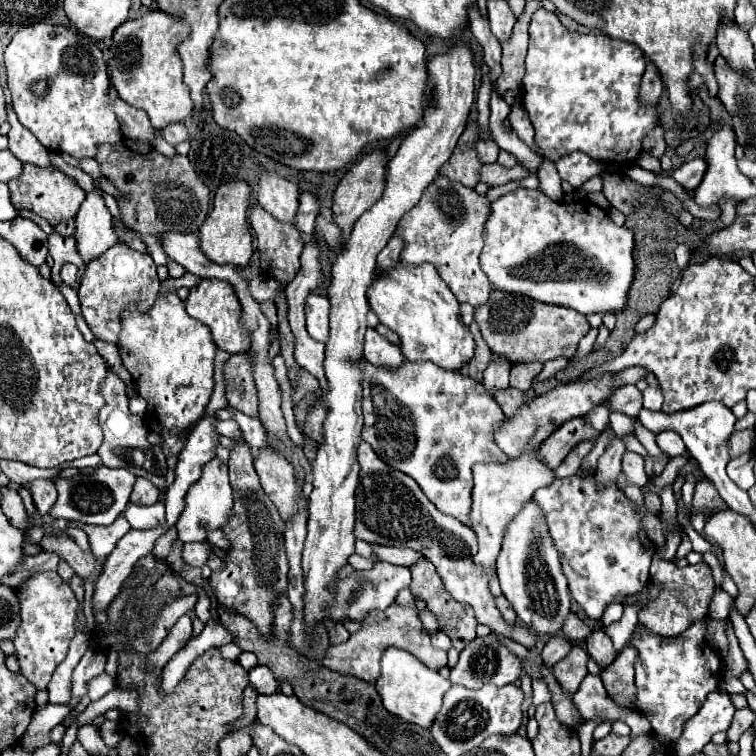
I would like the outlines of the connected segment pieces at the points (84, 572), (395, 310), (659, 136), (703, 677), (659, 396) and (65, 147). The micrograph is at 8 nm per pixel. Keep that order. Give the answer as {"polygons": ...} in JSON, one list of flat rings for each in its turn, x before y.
{"polygons":[[[61,534,59,537,55,535,45,535,43,541,39,543,43,549,51,549,55,553,61,555,61,559,65,559,75,573,87,581,89,577,99,577,103,571,103,563,105,559,97,559,91,551,83,551,71,537,66,534]],[[397,263,391,273,373,279,367,297,379,321,401,337,401,353,407,361,427,359,447,371,461,371,471,361,475,351,473,335,461,321,457,297,433,265,411,267]],[[653,129,651,133,647,133,643,137,641,145,643,145,645,153,649,153,649,155,653,155,653,157,659,159,665,153,665,147,667,147,665,141,663,141,663,129]],[[709,615,701,621,691,623,683,633,671,641,663,641,661,635,653,633,649,627,639,623,635,631,633,647,639,657,635,661,635,683,637,683,637,703,635,707,649,719,653,735,667,739,669,743,677,741,683,733,685,723,701,709,705,697,719,687,719,679,713,673,709,659,717,651,705,641,705,629]],[[647,387,643,391,643,407,649,411,659,411,663,405,663,393,657,387]],[[39,23,23,27,5,49,5,67,19,123,49,151,83,159,95,157,99,145,117,145,123,139,119,121,109,105,109,71,95,41,63,25]]]}

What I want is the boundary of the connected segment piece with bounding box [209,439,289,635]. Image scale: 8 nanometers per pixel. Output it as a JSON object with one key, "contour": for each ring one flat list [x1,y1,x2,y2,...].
{"contour":[[243,439,235,441,229,457,229,477,233,485,233,515,223,529,227,539,231,541,231,549,227,551,225,567,221,571,213,571,209,585,217,601,225,607,233,607,239,615,251,619,261,633,271,635,271,601,279,597,279,593,287,591,287,557,283,543,285,523,281,521,277,509,271,505,267,495,259,485,259,477,253,469,253,457]]}

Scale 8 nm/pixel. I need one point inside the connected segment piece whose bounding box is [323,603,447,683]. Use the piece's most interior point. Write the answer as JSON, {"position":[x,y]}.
{"position":[397,626]}

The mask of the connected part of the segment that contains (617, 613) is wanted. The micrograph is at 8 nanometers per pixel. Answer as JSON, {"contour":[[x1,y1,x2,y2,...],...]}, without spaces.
{"contour":[[611,603,611,605,605,609,605,613,603,613,603,617,601,619,602,625,609,626,611,623,618,621,619,617,622,617,623,611,623,604]]}

